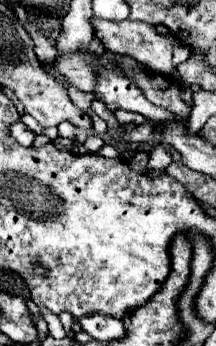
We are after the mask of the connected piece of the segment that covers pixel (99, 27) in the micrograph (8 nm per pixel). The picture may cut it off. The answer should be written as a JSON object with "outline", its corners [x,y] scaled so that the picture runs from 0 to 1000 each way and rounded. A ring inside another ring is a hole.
{"outline":[[[426,46],[426,69],[435,69],[435,98],[481,121],[491,145],[611,162],[657,191],[676,191],[694,208],[741,208],[741,214],[759,208],[778,220],[806,208],[806,185],[796,185],[806,133],[796,133],[796,116],[750,104],[750,98],[731,98],[722,81],[704,81],[704,69],[611,64],[611,58],[509,64],[509,58],[472,58],[472,52],[435,52],[435,46]]]}

